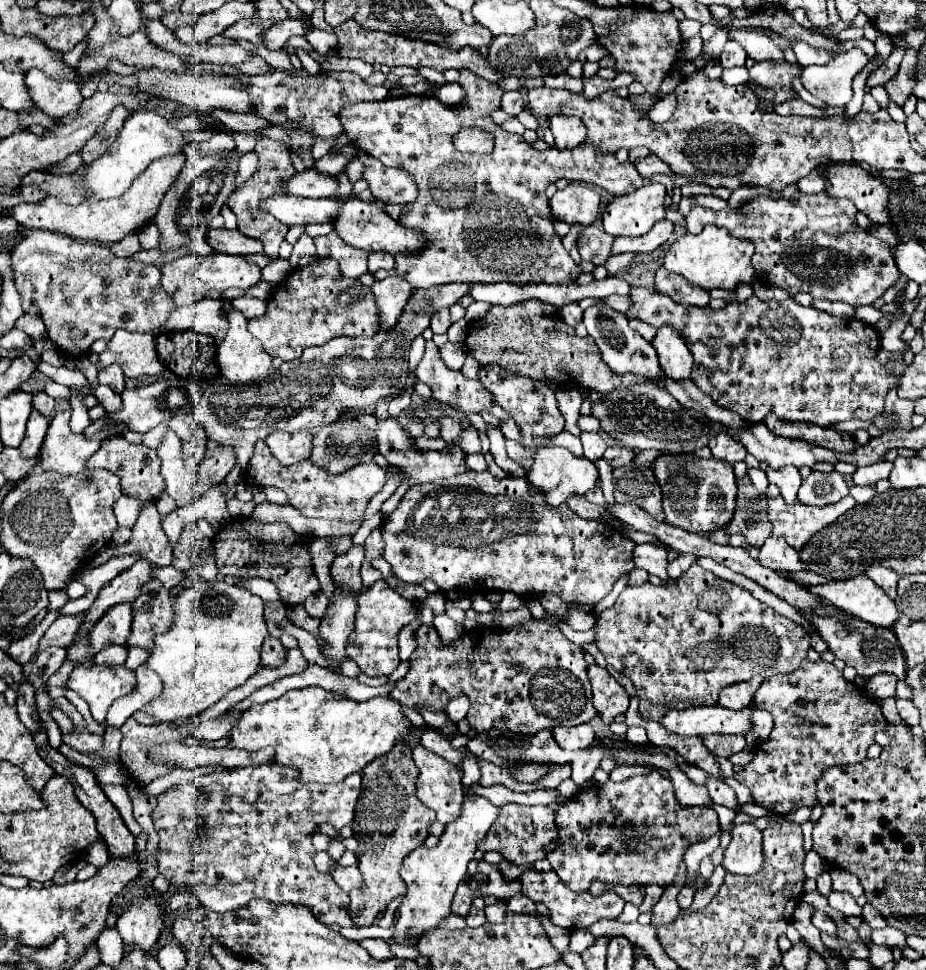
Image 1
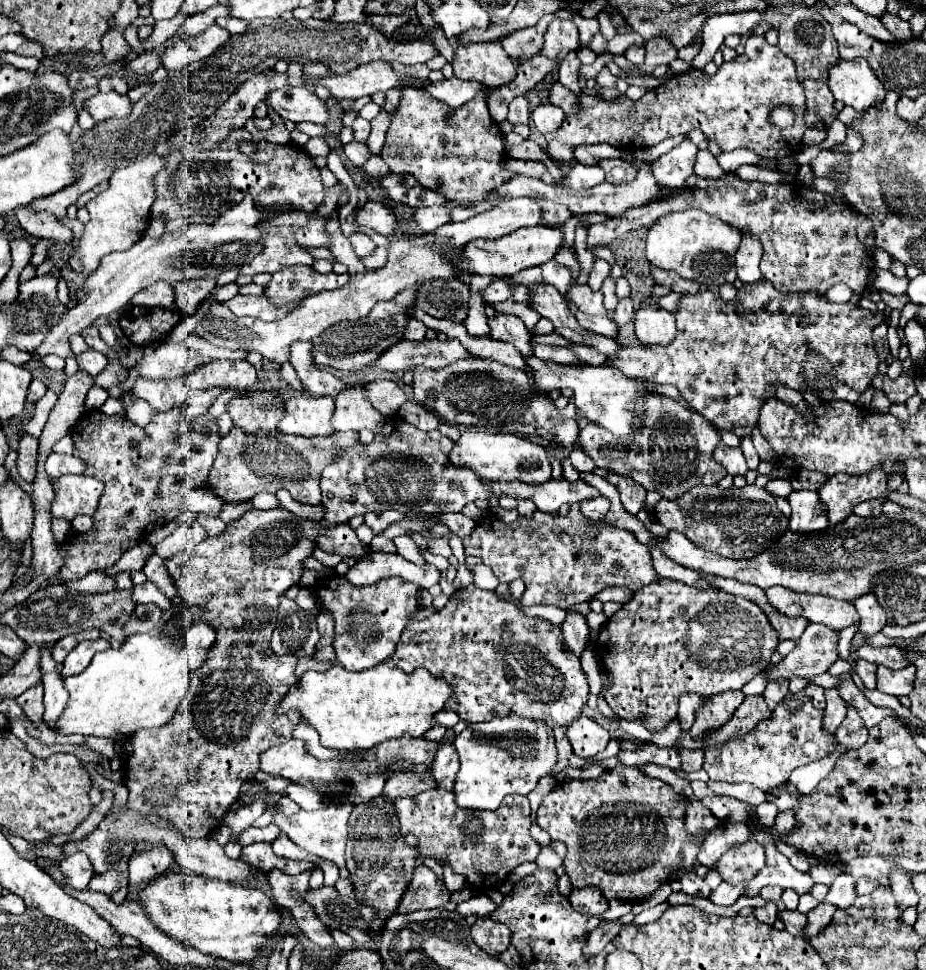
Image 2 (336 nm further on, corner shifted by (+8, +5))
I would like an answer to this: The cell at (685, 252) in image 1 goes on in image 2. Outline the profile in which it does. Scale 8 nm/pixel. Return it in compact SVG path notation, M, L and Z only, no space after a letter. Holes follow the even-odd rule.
M688 209L682 213L668 213L660 217L652 229L648 229L646 257L652 265L676 271L684 279L698 281L700 285L724 285L734 283L736 279L734 255L740 247L740 241L740 231L728 223L702 211Z

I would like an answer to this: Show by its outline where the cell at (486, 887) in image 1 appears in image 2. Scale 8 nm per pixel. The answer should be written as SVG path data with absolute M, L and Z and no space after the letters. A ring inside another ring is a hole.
M420 863L412 877L412 887L408 889L408 895L404 895L404 903L400 903L400 911L410 913L416 909L436 909L446 905L450 895L452 893L446 889L444 879Z

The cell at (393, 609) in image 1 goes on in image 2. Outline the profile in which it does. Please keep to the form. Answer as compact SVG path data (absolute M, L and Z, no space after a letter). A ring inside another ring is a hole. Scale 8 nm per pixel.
M334 575L326 581L320 581L316 593L320 605L328 609L336 619L334 651L336 659L348 671L364 671L386 661L396 649L406 623L420 607L416 601L418 587L414 583L406 583L400 577L382 579L368 587L356 587L344 577Z

